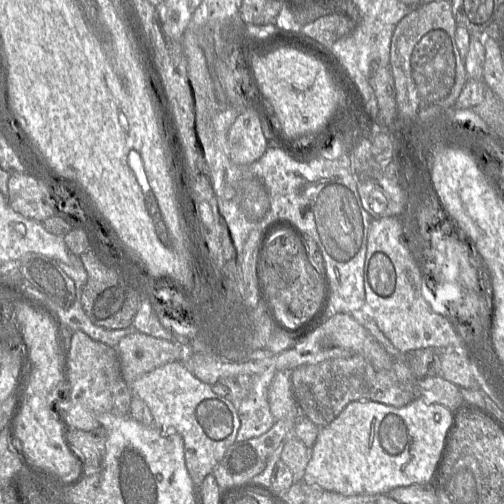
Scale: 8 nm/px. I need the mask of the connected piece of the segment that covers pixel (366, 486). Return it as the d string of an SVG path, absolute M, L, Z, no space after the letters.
M414 398L401 408L371 400L350 402L331 423L320 428L303 481L343 495L387 494L396 487L432 483L432 473L451 418L452 412L448 408L437 403L427 403L421 398Z

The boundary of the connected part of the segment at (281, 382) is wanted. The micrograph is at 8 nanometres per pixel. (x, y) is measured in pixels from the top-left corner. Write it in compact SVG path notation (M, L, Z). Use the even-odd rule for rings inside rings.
M277 371L268 389L268 403L275 420L299 419L300 410L294 398L291 371Z

